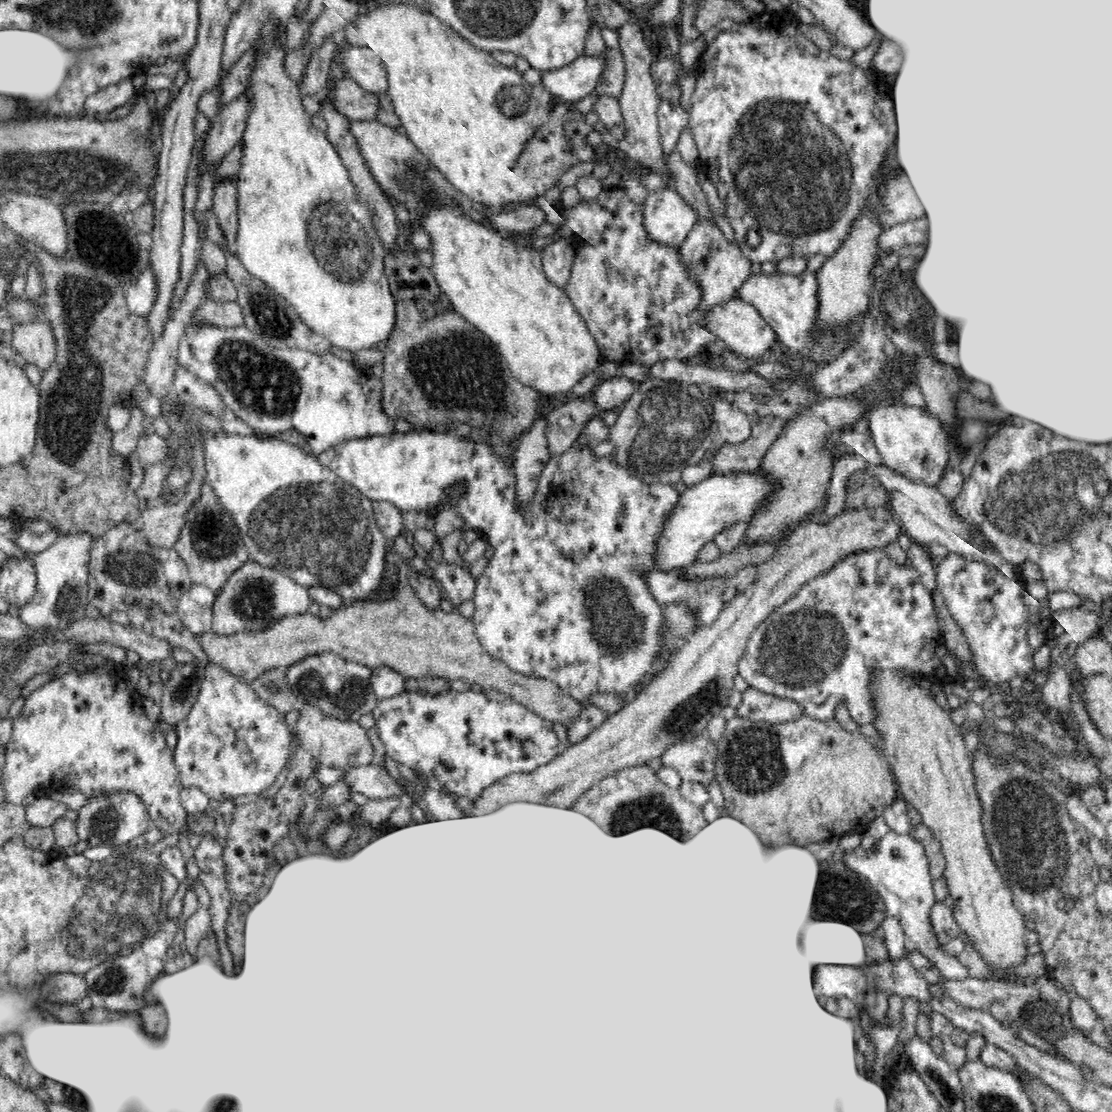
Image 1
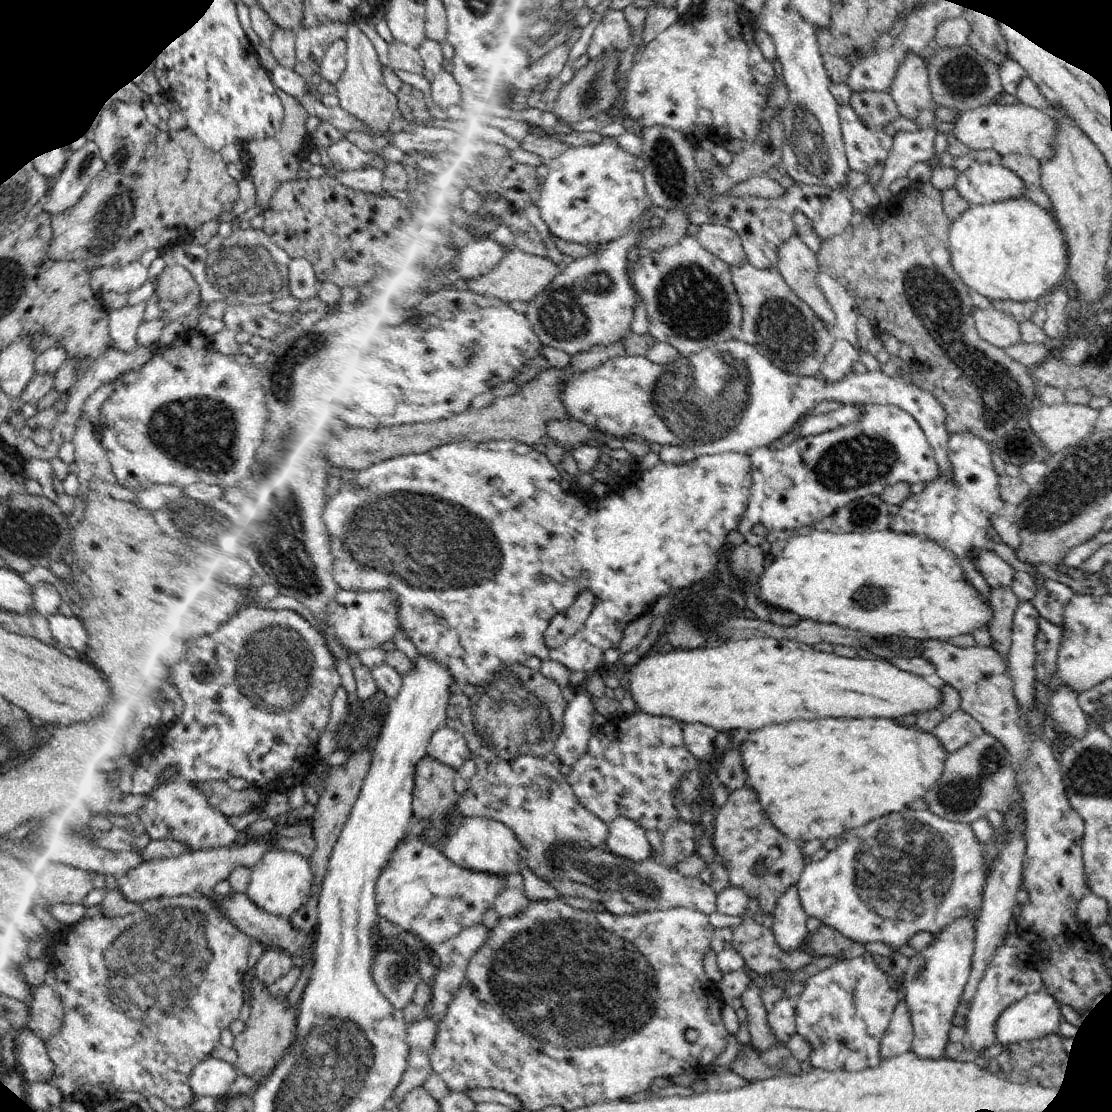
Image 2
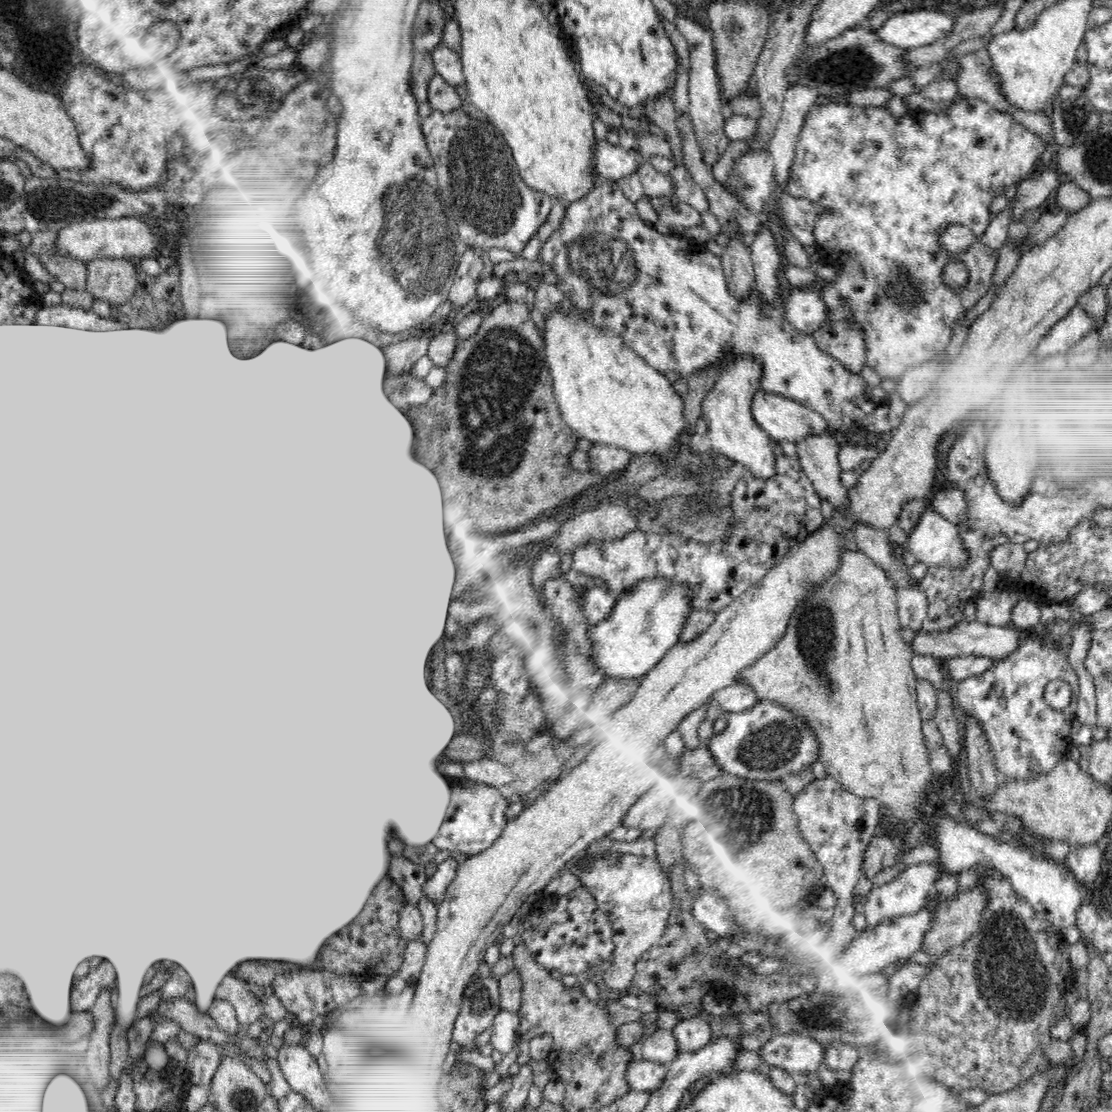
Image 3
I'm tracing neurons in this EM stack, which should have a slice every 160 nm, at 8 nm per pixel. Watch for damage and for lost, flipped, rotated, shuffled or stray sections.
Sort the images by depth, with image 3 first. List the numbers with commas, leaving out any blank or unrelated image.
3, 1, 2

